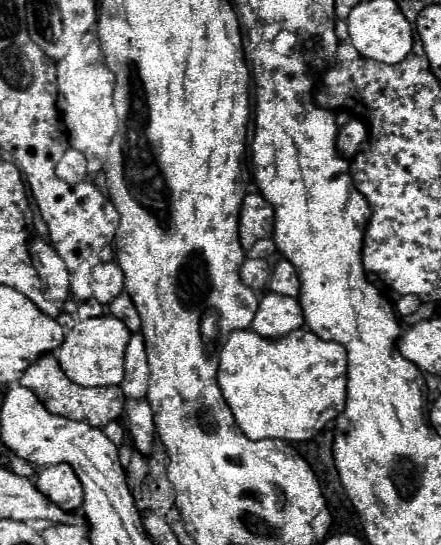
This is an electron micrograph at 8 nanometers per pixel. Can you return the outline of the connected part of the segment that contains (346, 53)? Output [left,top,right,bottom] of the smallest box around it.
[336,41,359,62]

